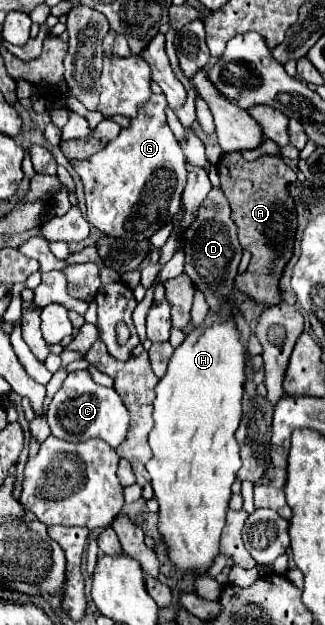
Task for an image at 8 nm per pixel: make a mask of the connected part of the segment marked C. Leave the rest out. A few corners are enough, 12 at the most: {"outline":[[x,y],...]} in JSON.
{"outline":[[71,372],[53,396],[51,434],[117,448],[129,412],[113,388]]}

